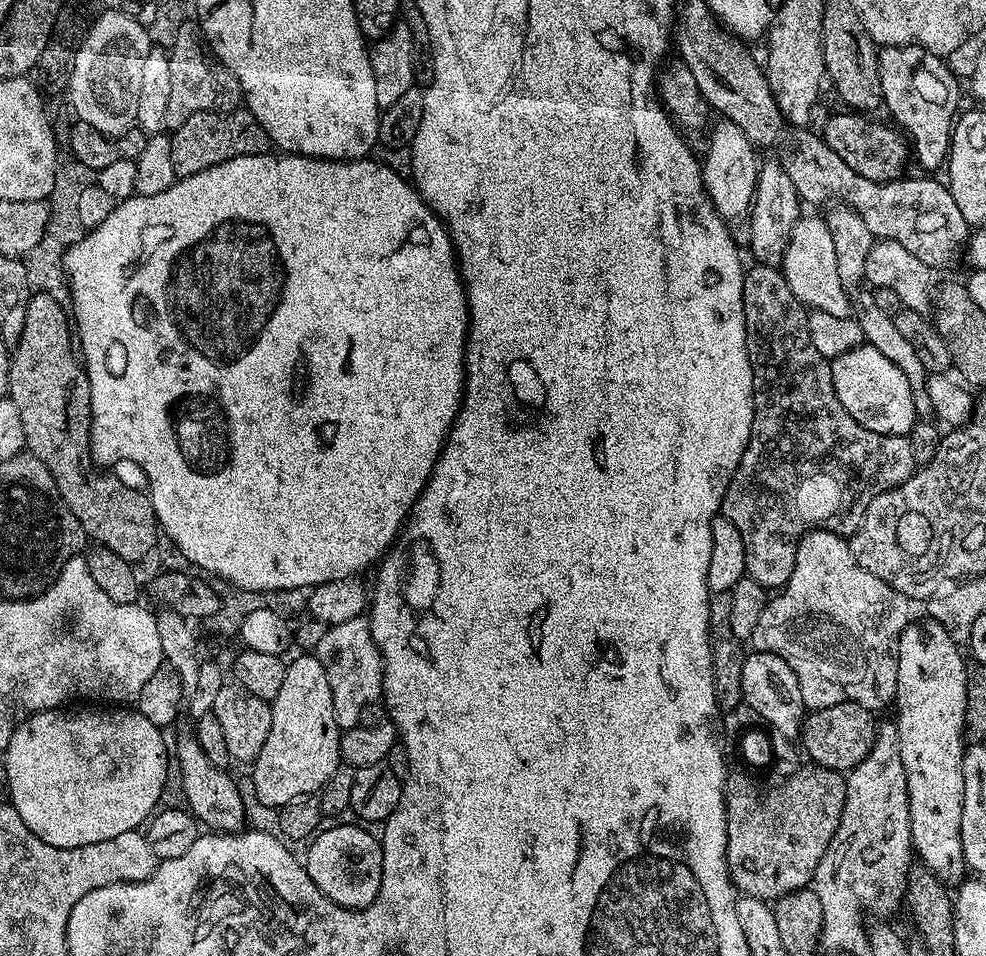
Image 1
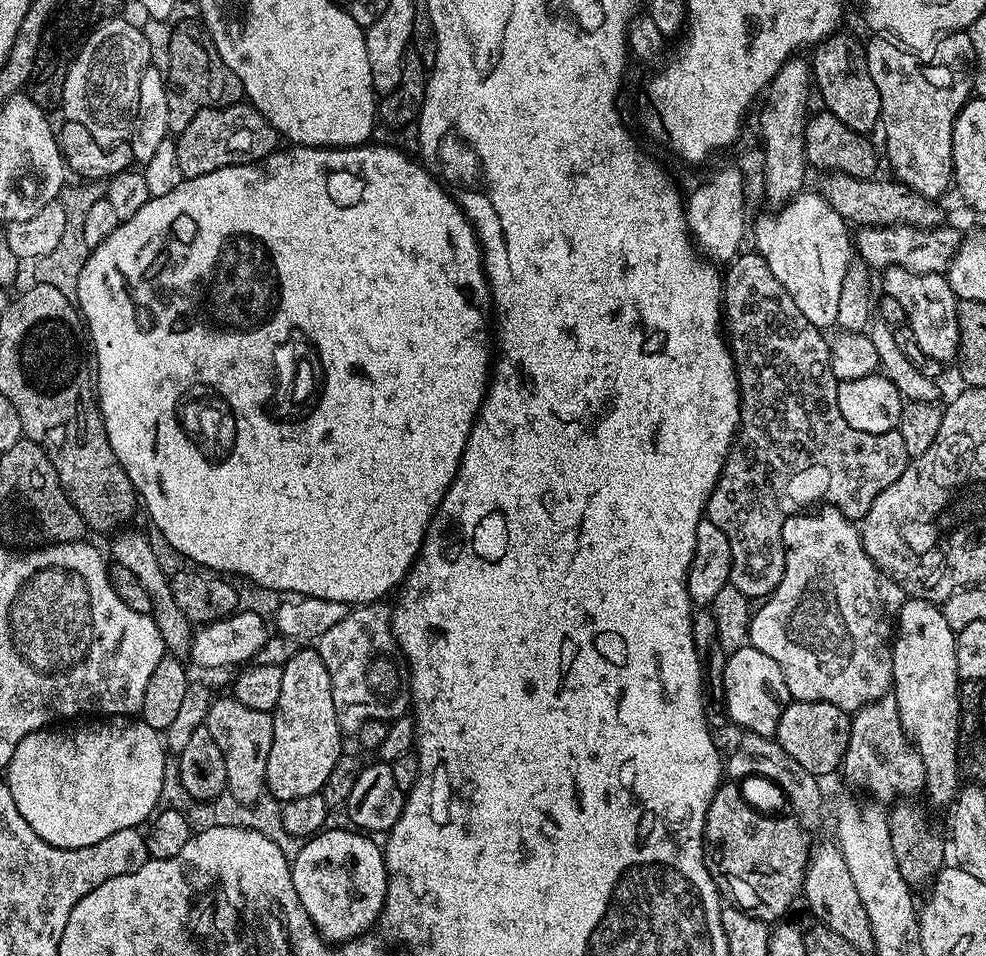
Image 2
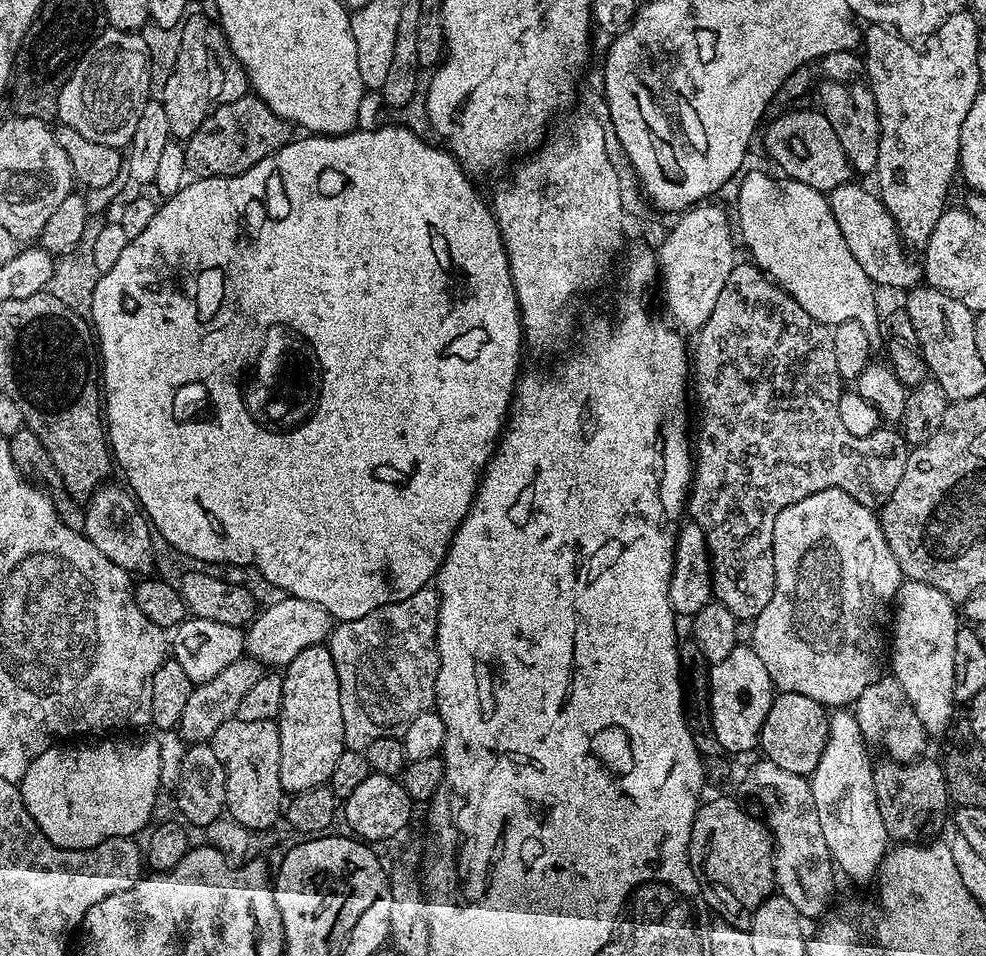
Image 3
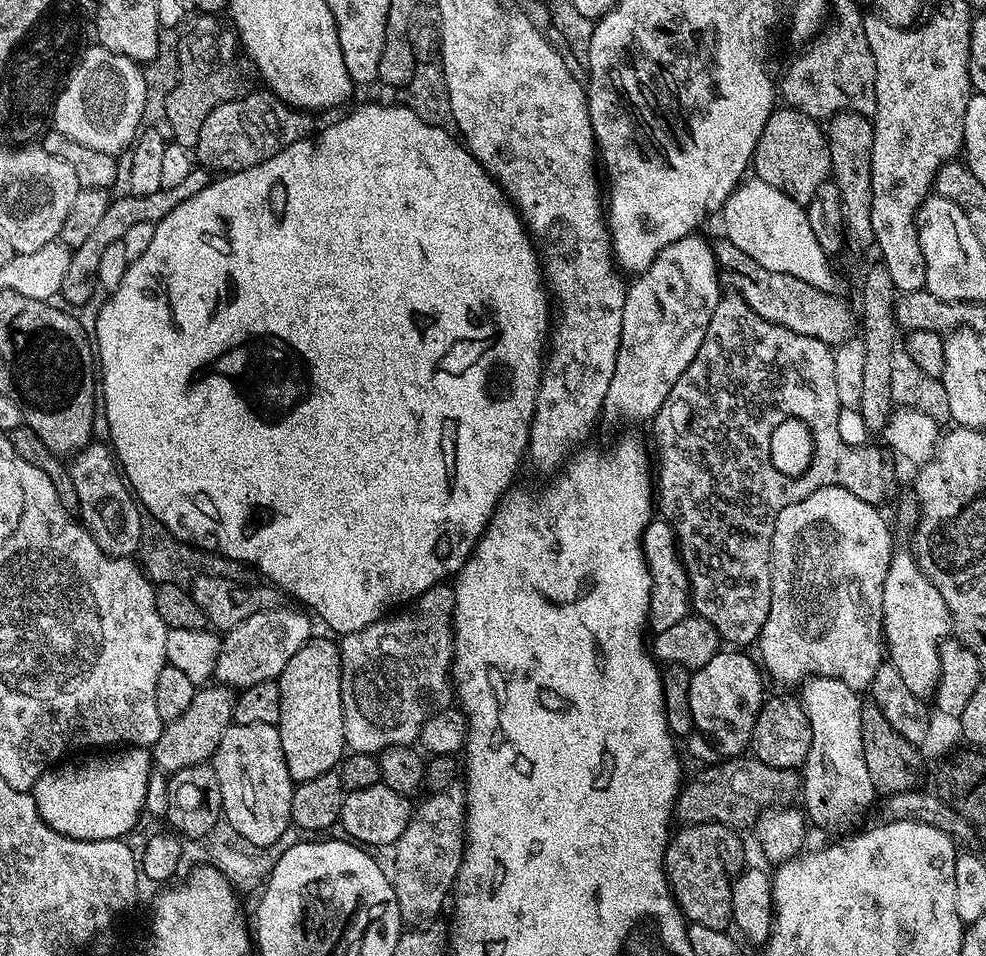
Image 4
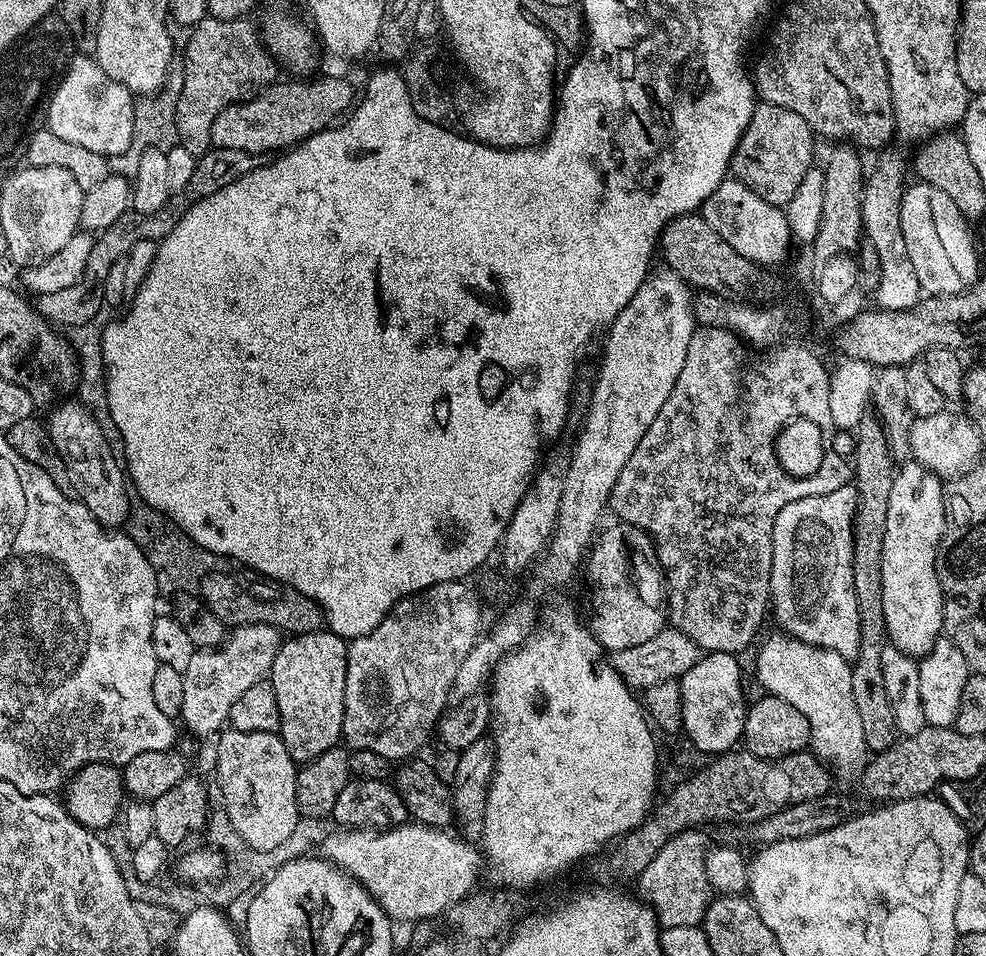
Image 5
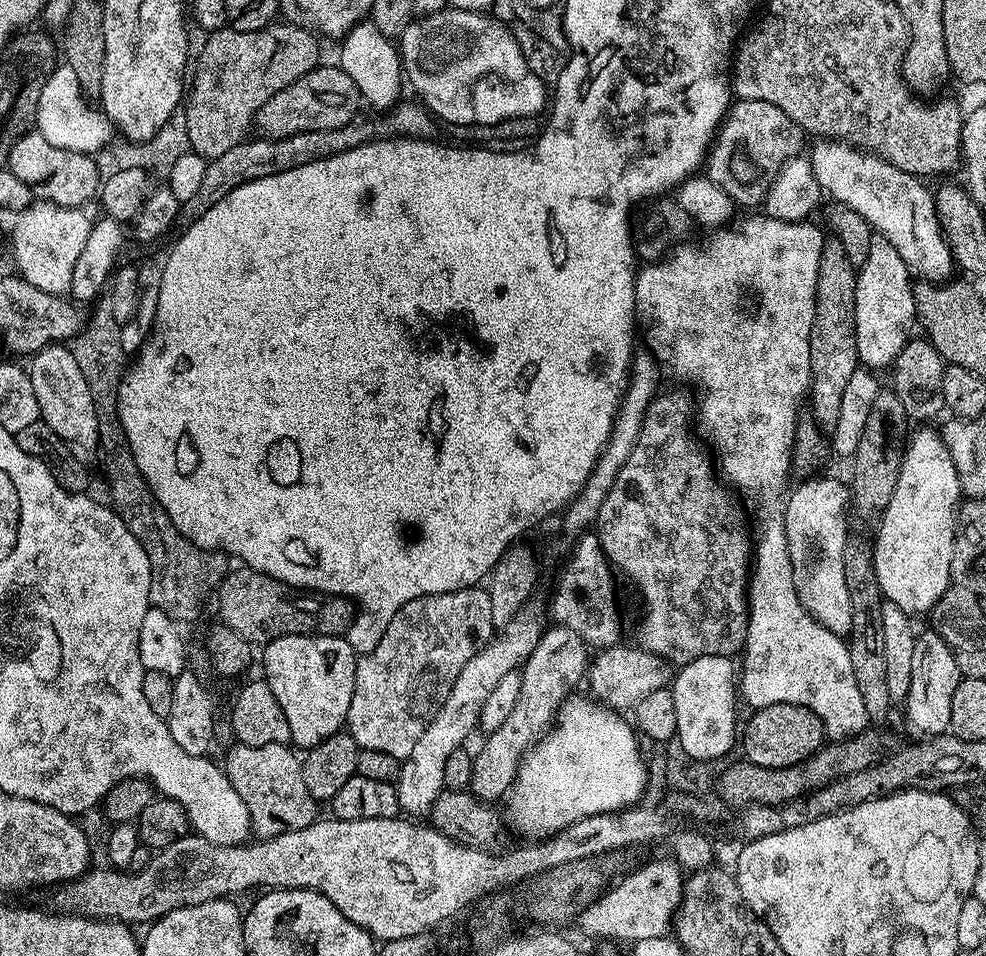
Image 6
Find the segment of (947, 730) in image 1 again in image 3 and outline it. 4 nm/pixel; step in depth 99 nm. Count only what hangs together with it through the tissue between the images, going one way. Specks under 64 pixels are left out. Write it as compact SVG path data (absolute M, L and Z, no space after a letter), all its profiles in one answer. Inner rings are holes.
M905 579L896 592L894 615L890 620L890 660L892 656L891 675L895 676L898 686L906 690L906 698L910 698L910 706L914 706L914 714L922 718L922 726L929 734L936 734L954 720L952 707L954 701L954 638L961 625L956 621L957 605L942 590L934 590L934 586L926 586L926 582Z

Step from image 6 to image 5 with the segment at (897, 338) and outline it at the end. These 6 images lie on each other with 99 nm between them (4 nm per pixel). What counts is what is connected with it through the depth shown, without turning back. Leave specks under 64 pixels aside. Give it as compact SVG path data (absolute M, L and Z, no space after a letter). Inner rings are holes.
M892 152L884 156L876 164L876 169L867 173L864 181L864 197L862 198L862 222L864 236L874 242L874 250L878 250L878 262L882 262L882 278L878 282L874 299L885 312L901 312L913 308L922 298L922 289L918 282L918 274L914 274L914 266L910 262L910 254L906 254L906 238L902 238L900 225L900 203L904 197L904 160L898 153Z

